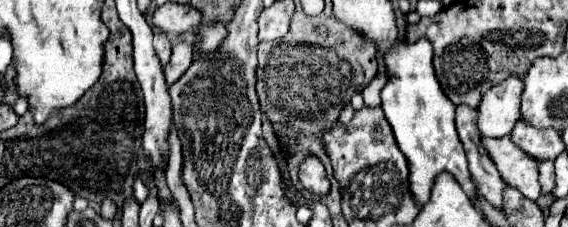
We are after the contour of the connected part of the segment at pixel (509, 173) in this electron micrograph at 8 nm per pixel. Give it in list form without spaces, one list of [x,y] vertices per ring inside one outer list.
[[[510,136],[504,138],[482,138],[490,160],[496,164],[502,180],[516,188],[522,196],[536,200],[540,196],[538,184],[538,162],[516,148]]]

